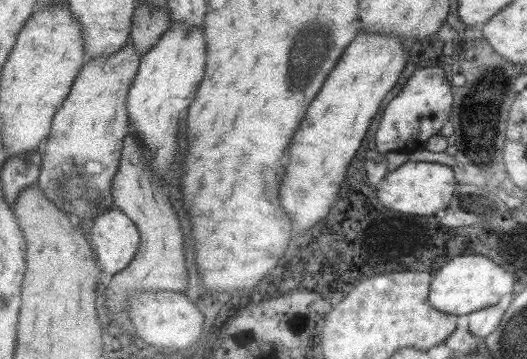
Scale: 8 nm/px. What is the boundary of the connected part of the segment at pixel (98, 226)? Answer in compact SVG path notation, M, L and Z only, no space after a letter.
M116 206L94 219L91 241L101 268L116 275L135 258L142 238L136 222Z

